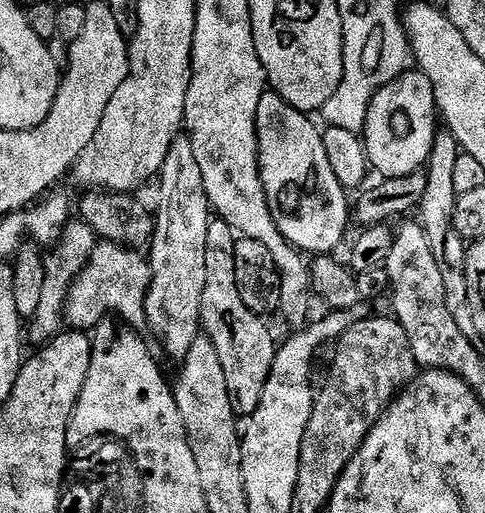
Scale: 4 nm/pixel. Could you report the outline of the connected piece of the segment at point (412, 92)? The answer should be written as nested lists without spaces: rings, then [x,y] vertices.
[[[408,71],[401,74],[395,81],[389,82],[371,100],[371,106],[367,112],[367,122],[362,131],[363,146],[367,148],[367,159],[372,170],[380,174],[380,178],[408,176],[410,173],[420,172],[431,158],[431,148],[435,142],[437,132],[437,106],[435,104],[435,92],[433,83],[425,74],[418,71]]]

